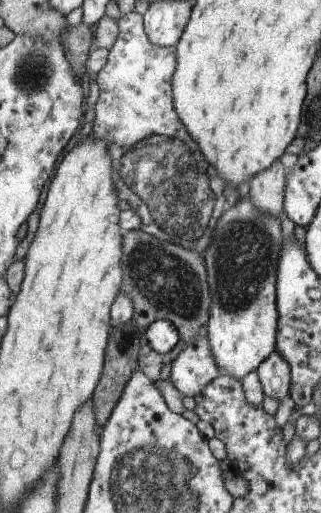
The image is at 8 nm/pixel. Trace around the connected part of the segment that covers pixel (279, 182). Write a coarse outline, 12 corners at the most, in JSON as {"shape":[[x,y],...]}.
{"shape":[[281,160],[251,180],[249,195],[267,214],[285,211],[288,170]]}

